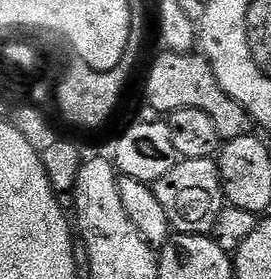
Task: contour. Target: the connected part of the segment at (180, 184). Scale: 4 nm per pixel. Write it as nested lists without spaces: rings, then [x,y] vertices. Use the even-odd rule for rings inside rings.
[[[214,157],[179,160],[178,164],[172,167],[172,171],[168,171],[168,175],[153,182],[152,188],[157,202],[164,207],[164,212],[168,215],[168,223],[175,234],[213,234],[217,217],[224,208],[222,180],[218,162]]]

